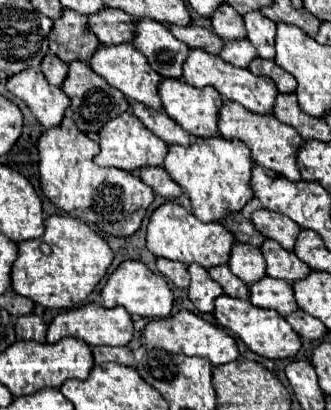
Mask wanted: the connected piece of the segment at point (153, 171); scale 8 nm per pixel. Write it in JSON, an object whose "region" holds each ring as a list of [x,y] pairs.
{"region":[[[160,166],[140,168],[138,176],[146,186],[150,186],[154,190],[154,194],[160,194],[164,198],[178,198],[182,194],[182,188],[174,180],[170,180],[170,176],[166,176],[164,168],[160,168]]]}

